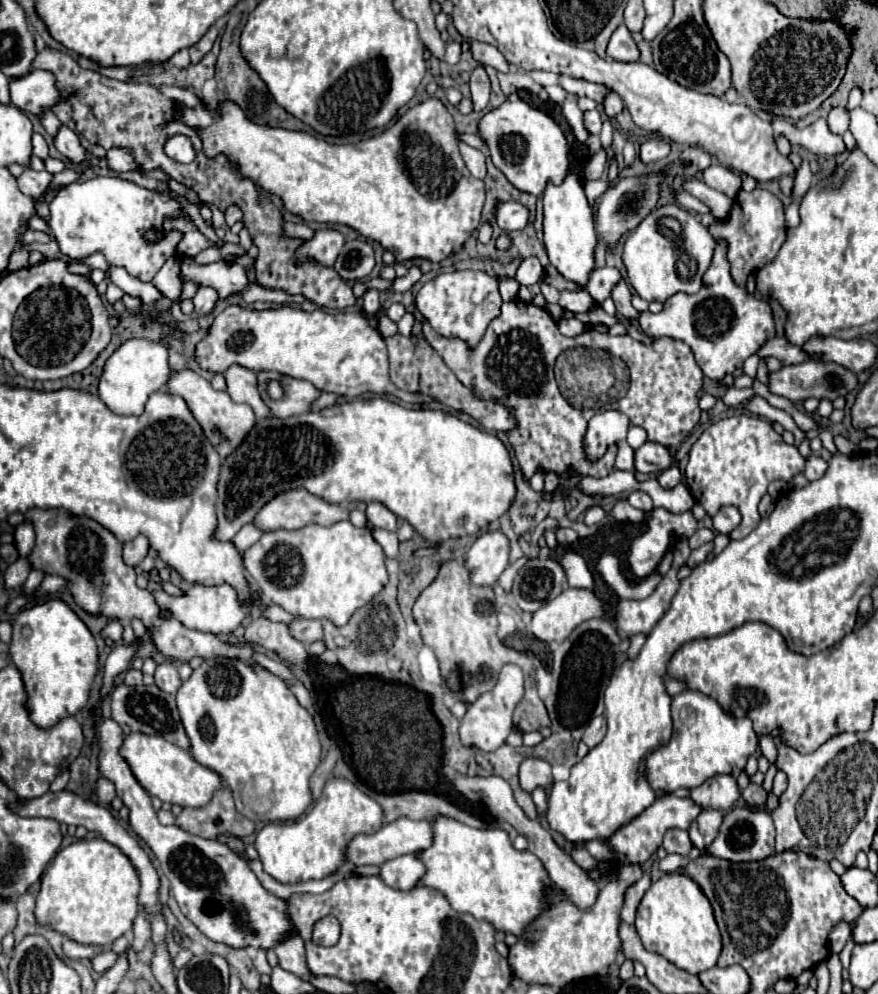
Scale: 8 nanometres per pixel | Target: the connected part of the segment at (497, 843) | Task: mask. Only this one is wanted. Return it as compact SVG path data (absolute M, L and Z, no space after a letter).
M448 817L432 819L434 843L420 853L426 865L426 875L420 885L438 889L446 895L452 909L470 913L494 925L494 929L522 935L526 925L546 909L546 891L556 887L542 861L530 851L518 851L502 829L474 829Z

